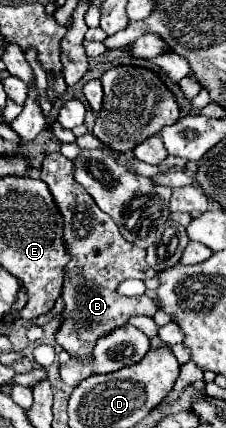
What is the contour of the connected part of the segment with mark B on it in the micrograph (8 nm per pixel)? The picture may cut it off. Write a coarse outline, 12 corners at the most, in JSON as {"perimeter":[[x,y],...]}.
{"perimeter":[[45,156],[39,178],[63,216],[65,266],[55,342],[89,358],[101,334],[153,300],[121,296],[127,278],[155,276],[145,250]]}

